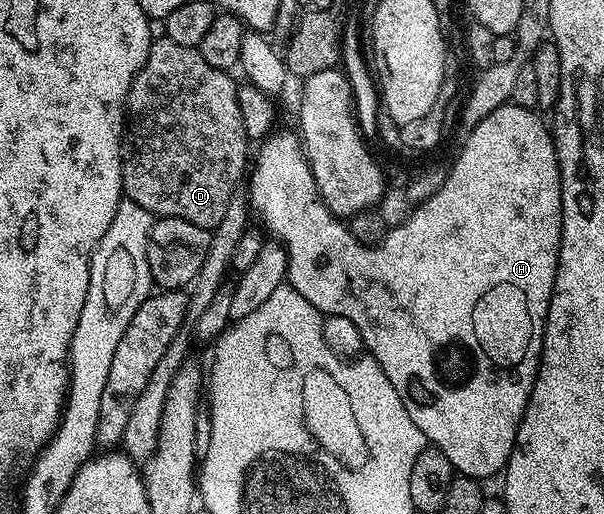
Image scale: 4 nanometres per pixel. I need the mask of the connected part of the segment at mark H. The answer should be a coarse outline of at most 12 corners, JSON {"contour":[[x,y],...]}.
{"contour":[[492,110],[378,244],[271,131],[248,204],[455,473],[505,469],[562,241]]}

